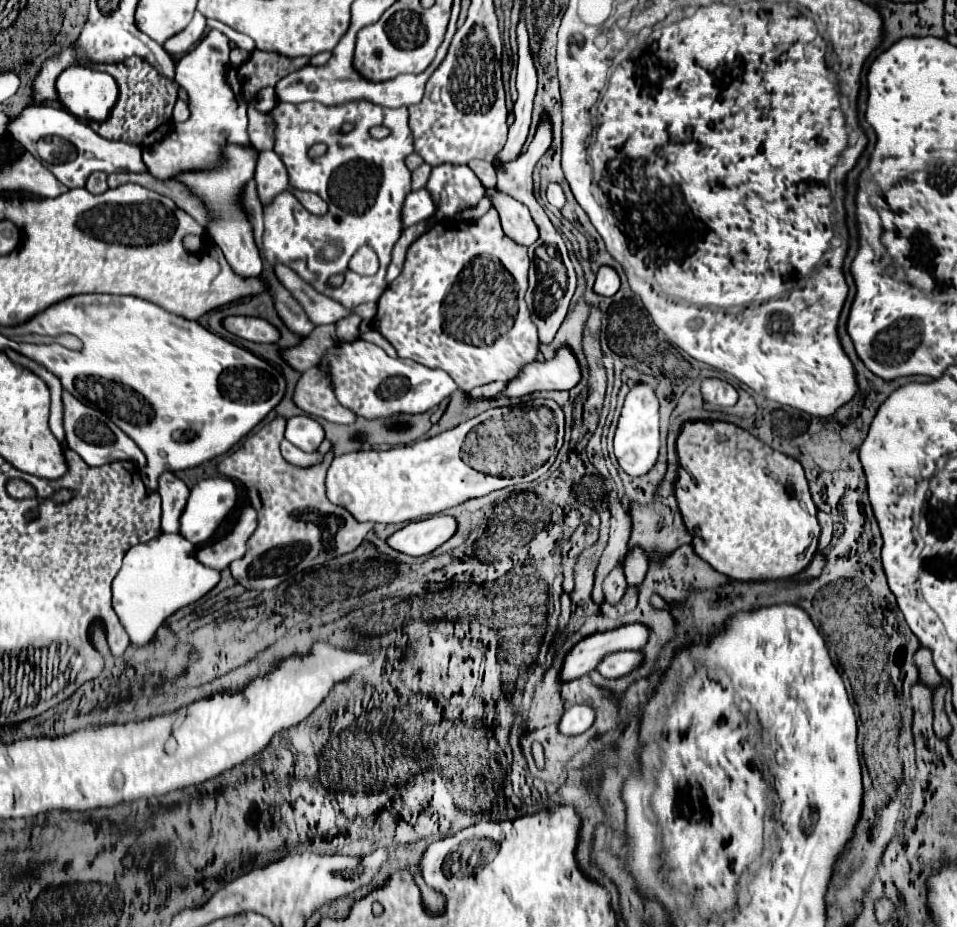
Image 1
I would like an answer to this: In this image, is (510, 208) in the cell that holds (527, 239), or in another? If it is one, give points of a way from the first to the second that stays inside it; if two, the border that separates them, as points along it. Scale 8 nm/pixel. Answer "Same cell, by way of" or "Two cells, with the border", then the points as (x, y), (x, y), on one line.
Same cell, by way of (521, 226)

